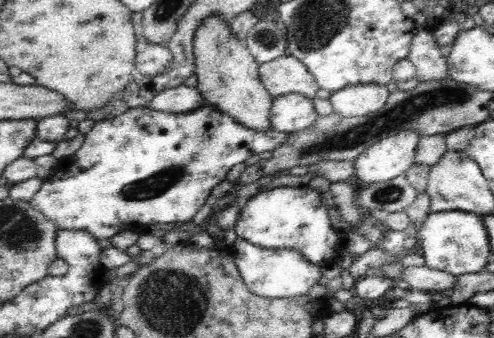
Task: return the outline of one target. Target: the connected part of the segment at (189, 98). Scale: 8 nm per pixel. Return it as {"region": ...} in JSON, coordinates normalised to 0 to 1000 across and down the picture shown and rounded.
{"region":[[[366,249],[362,257],[324,269],[302,299],[302,311],[289,320],[366,334],[403,322],[415,305],[417,299],[399,257]]]}

